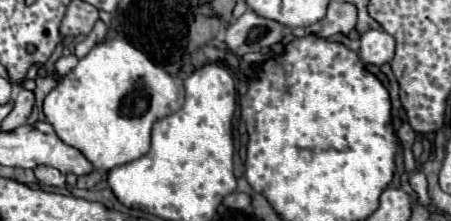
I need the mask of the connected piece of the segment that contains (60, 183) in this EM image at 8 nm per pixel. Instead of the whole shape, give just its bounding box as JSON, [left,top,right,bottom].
[35,165,65,189]

